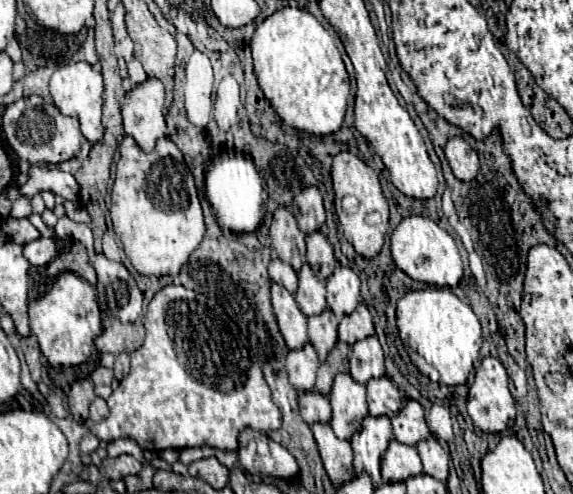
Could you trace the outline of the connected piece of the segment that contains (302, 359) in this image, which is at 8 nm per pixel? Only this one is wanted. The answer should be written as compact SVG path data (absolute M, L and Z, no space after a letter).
M305 343L301 349L293 349L287 355L289 381L293 383L293 387L297 391L313 389L317 367L319 367L319 359L317 359L315 347L311 343Z

